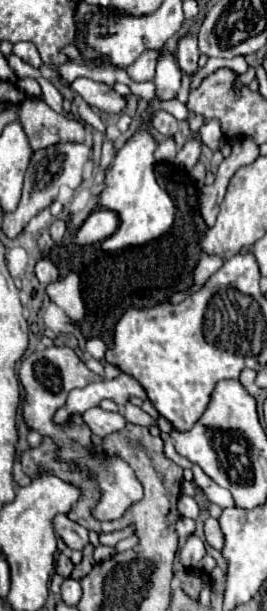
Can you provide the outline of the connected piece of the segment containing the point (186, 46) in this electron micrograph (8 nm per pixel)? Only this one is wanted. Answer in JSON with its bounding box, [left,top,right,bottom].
[176,34,198,74]

